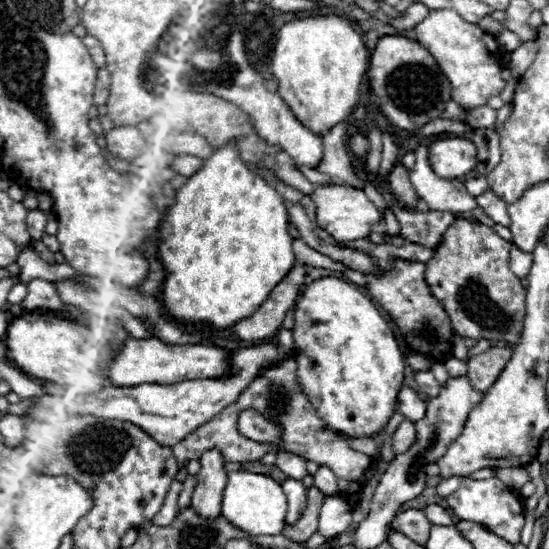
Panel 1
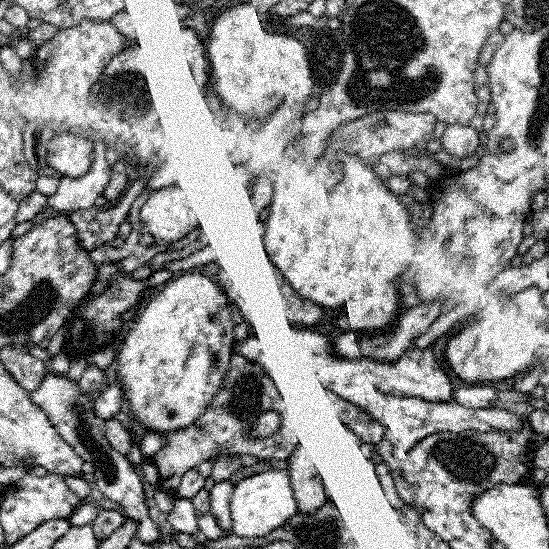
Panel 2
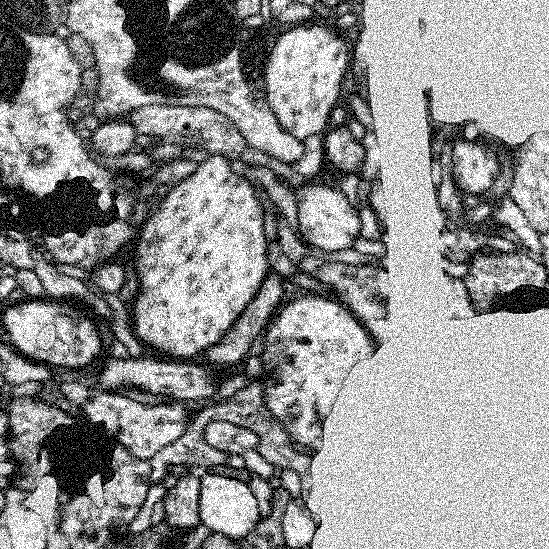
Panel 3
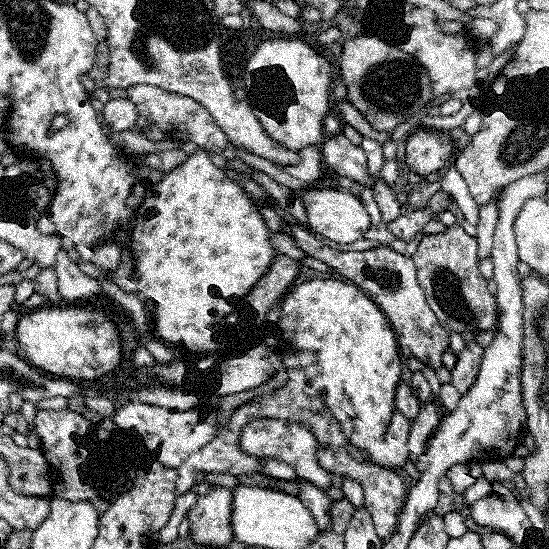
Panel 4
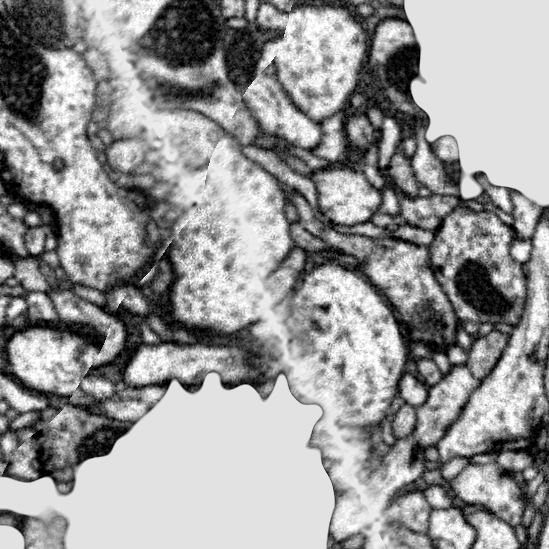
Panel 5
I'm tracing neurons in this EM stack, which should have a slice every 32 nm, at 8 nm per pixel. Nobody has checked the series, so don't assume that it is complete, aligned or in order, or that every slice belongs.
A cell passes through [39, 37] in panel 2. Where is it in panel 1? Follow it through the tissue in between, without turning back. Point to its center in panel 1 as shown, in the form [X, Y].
[496, 27]

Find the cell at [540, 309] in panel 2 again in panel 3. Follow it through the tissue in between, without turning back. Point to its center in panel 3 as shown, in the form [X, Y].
[28, 281]

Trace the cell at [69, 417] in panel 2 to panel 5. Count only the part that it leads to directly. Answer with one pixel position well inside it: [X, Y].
[406, 462]

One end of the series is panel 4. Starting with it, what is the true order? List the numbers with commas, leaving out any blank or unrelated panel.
4, 3, 5, 1, 2

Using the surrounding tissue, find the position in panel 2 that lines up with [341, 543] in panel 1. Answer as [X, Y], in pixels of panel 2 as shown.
[176, 543]

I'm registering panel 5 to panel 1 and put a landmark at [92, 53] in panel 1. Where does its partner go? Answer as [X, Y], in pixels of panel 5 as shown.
[94, 67]

